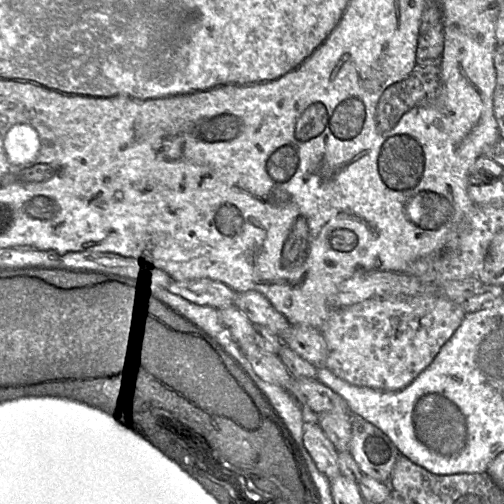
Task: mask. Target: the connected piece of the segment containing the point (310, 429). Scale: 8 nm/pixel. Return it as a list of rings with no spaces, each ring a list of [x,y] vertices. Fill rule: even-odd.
[[[317,422],[306,424],[303,442],[317,468],[324,475],[332,479],[341,474],[338,452]]]

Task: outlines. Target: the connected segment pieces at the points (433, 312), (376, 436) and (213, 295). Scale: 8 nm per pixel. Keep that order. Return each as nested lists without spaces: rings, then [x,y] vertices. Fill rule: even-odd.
[[[439,295],[371,298],[338,308],[320,328],[327,344],[325,367],[356,386],[402,390],[432,363],[466,314],[458,304]]]
[[[351,415],[349,452],[362,474],[386,483],[391,477],[399,451],[379,428],[358,415]]]
[[[211,279],[173,280],[168,291],[190,302],[221,309],[234,305],[236,291]]]

